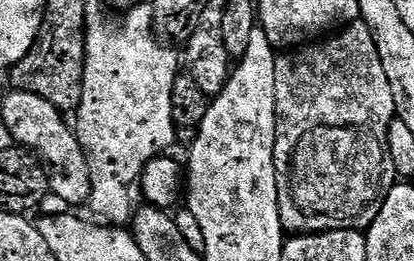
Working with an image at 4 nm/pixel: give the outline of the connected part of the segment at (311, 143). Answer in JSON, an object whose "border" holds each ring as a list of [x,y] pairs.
{"border":[[[362,19],[342,26],[331,36],[275,58],[277,203],[283,228],[291,235],[342,229],[365,231],[377,219],[383,200],[397,183],[387,150],[387,132],[397,117],[395,100],[389,75],[385,75],[381,55],[377,55],[377,43],[373,43],[373,35]]]}

